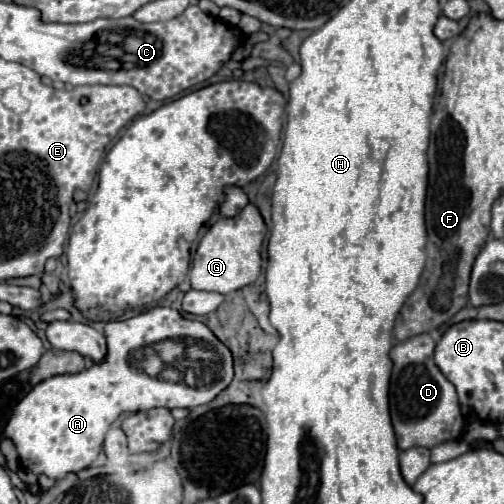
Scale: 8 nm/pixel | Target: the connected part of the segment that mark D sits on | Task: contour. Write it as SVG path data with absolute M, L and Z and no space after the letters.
M419 334L395 344L389 352L389 358L393 362L389 404L399 450L407 450L413 446L433 448L441 442L459 440L463 436L465 426L455 386L435 366L433 350L435 340L429 334Z

